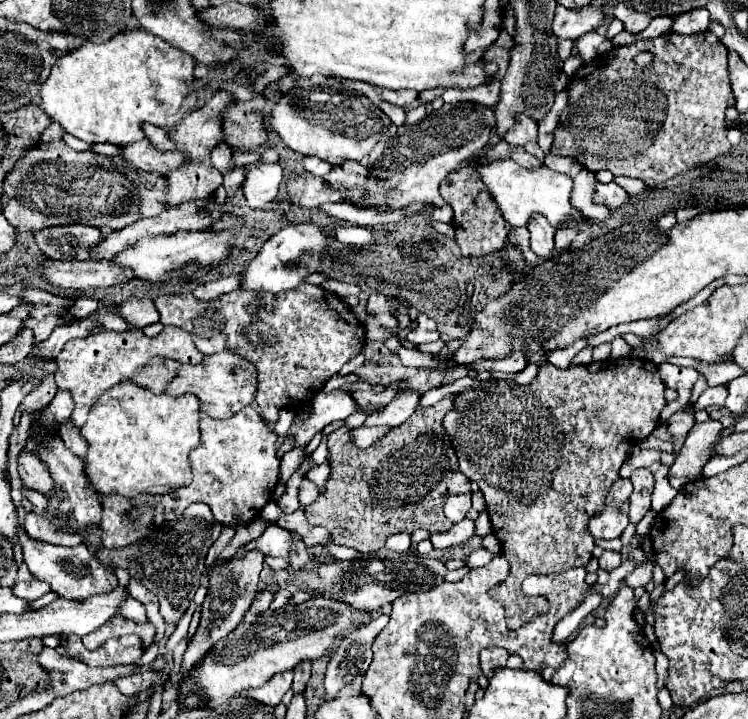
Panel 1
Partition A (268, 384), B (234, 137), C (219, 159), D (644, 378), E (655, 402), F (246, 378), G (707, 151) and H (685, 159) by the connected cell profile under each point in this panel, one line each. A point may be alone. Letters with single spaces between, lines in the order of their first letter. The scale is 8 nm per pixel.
A
B
C
D E
F
G H

